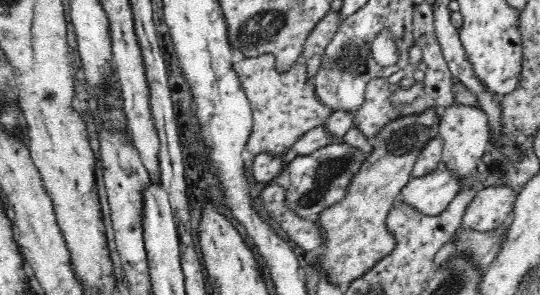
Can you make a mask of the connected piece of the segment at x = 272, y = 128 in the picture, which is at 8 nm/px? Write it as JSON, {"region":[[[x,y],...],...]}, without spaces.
{"region":[[[262,54],[235,62],[233,71],[249,99],[253,115],[251,134],[245,144],[245,153],[250,156],[267,153],[273,159],[281,158],[306,132],[325,124],[332,113],[317,99],[311,78],[307,80],[305,63],[297,61],[287,72],[279,72],[275,69],[275,57]]]}

